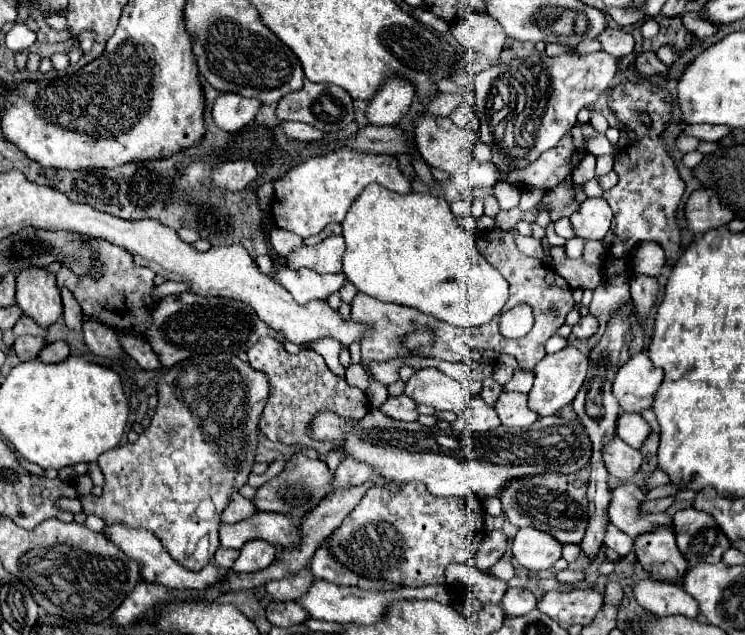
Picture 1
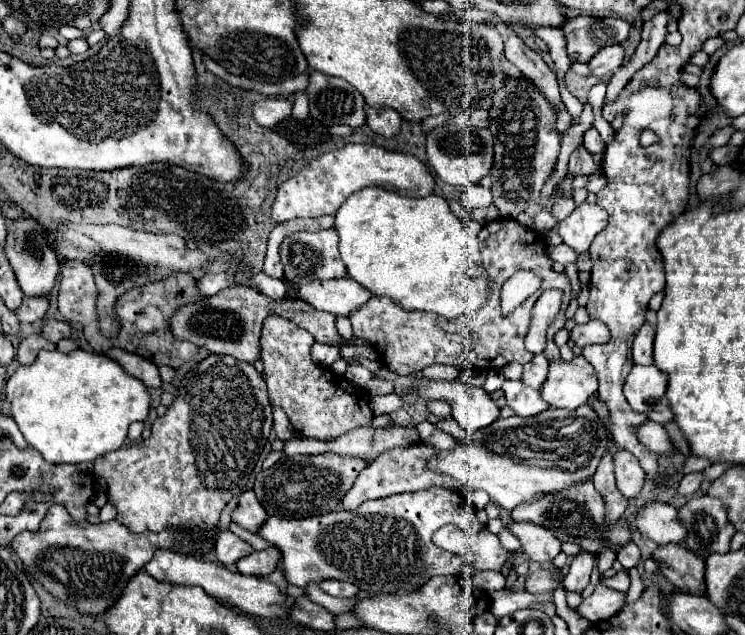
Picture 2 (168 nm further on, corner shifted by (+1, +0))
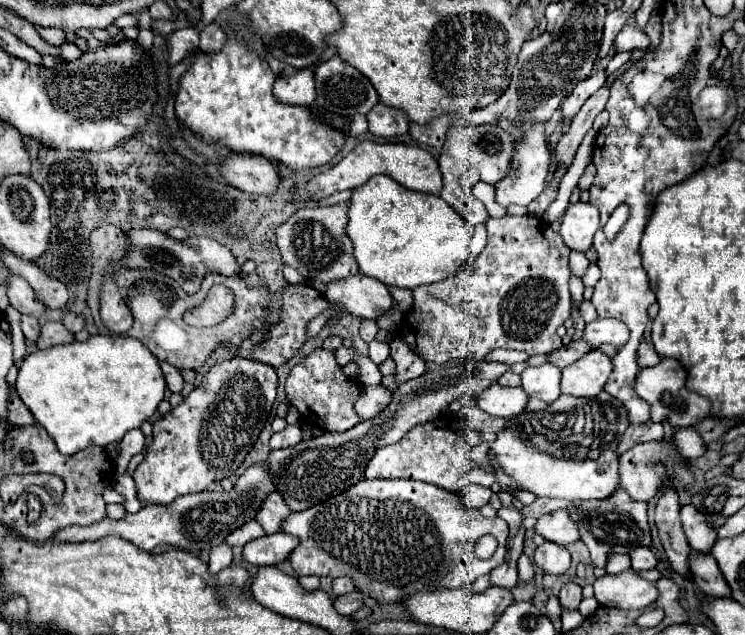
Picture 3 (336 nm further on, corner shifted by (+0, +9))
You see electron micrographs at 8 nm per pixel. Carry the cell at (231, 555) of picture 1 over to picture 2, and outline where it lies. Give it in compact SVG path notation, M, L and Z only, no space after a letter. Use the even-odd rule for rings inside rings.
M223 530L219 532L219 538L217 538L217 546L215 546L215 554L219 558L219 562L223 566L231 566L235 564L239 558L243 556L249 556L253 552L251 544L241 540L239 536L235 536L233 532L229 530Z

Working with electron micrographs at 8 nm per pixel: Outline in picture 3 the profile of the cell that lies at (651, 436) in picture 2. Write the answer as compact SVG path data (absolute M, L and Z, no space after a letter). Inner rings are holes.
M692 427L676 429L672 439L676 443L676 451L686 459L698 459L706 451L706 445L702 443L696 429L692 429Z

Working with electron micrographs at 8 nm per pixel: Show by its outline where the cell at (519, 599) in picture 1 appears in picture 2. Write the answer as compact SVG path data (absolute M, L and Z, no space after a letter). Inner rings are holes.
M541 566L533 574L529 574L529 578L525 582L525 588L531 594L553 592L559 586L559 580L561 580L561 576L555 574L555 568L553 566Z

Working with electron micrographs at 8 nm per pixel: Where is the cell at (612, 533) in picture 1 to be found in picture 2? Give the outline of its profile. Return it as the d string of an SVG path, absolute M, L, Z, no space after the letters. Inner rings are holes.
M627 544L617 554L617 560L623 564L623 568L635 568L639 564L639 558L641 558L641 552L639 552L639 548L635 544Z

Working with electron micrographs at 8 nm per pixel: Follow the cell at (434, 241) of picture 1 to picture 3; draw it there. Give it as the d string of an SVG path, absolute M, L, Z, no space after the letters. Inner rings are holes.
M376 175L352 191L346 235L354 245L356 263L360 267L360 273L374 277L388 287L414 289L418 285L438 283L456 275L460 265L470 255L468 243L472 233L474 227L470 223L464 223L464 219L460 219L460 215L456 215L456 211L448 203L444 203L444 199L430 193L410 191L398 181L392 181L392 177L388 175Z

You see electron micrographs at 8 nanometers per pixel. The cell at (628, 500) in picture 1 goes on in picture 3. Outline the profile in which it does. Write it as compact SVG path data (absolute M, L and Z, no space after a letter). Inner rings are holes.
M692 505L680 507L680 521L690 547L694 551L708 553L712 543L716 541L716 531L712 529L712 525Z

